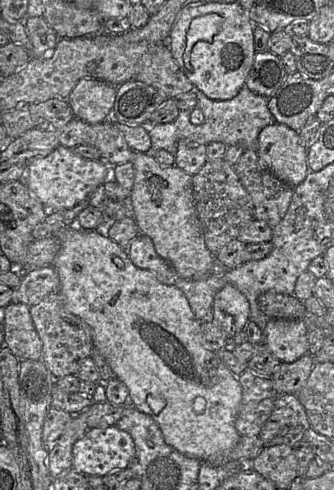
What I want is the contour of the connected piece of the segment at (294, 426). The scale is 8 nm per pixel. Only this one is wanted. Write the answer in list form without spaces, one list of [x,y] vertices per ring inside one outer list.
[[[296,394],[278,395],[274,409],[262,426],[260,437],[265,446],[286,444],[293,446],[303,439],[304,433],[310,428],[305,408]]]

